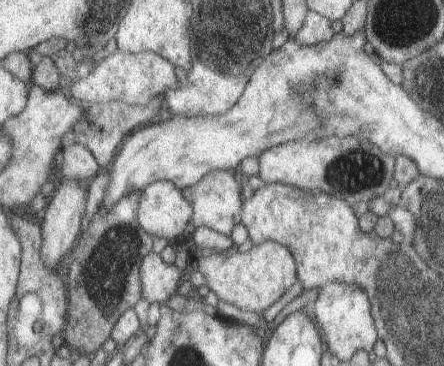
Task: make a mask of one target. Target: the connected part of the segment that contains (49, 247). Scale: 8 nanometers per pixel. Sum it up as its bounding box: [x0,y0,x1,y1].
[41,182,87,270]

